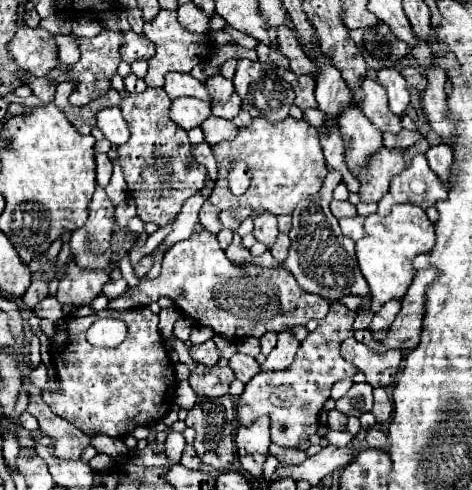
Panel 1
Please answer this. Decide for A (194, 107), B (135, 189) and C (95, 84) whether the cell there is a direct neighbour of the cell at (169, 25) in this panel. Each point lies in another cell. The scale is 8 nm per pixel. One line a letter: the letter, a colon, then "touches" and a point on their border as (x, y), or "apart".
A: apart
B: touches (155, 87)
C: apart

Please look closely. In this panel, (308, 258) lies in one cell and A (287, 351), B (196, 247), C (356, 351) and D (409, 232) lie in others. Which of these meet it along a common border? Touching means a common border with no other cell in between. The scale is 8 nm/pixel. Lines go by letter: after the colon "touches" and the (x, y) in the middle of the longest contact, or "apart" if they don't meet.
A: apart
B: touches (303, 288)
C: apart
D: touches (361, 269)

